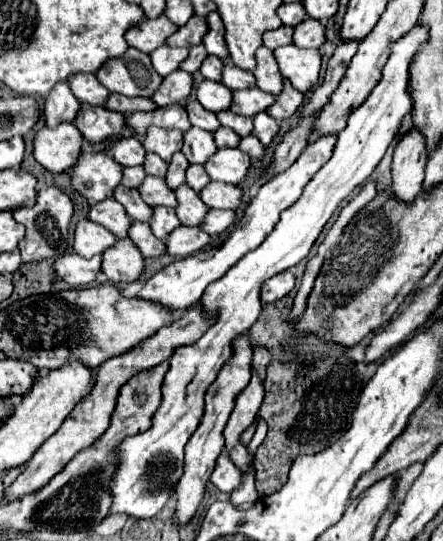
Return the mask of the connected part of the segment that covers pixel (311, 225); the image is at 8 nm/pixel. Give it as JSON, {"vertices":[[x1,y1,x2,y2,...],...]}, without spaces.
{"vertices":[[415,26,393,44,379,84,373,88,369,98,351,112,347,128,337,134,337,144,331,160,313,176,301,198,281,214,281,220,263,240,263,244,251,254,245,254,235,266,231,266,231,270,227,270,223,278,207,286,199,306,203,306,203,310,219,310,219,318,215,318,215,322,203,332,197,342,179,346,173,352,173,356,169,358,171,368,163,382,163,404,155,412,151,428,125,438,119,446,119,466,111,486,111,514,123,512,135,518,151,518,165,506,169,490,183,472,183,448,201,422,205,408,203,394,231,356,231,342,245,334,261,314,259,294,263,280,301,262,309,254,313,242,317,240,331,214,337,210,339,202,347,198,353,188,361,186,369,178,373,168,381,162,389,142,411,110,411,98,407,94,407,68,419,44,425,40,427,28]]}

